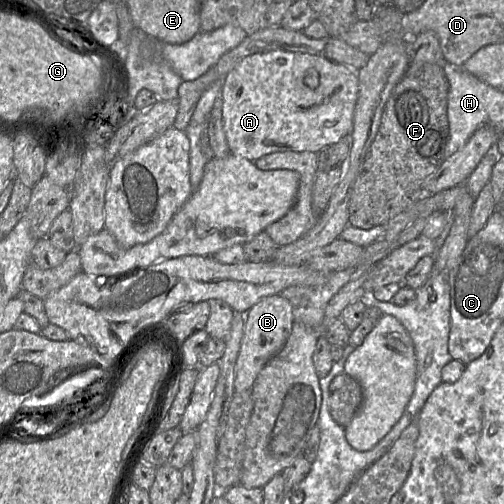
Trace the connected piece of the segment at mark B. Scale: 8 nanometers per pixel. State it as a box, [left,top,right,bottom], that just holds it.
[234,294,293,393]

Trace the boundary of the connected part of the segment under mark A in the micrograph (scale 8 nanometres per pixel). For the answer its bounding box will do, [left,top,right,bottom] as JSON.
[222,50,358,161]

